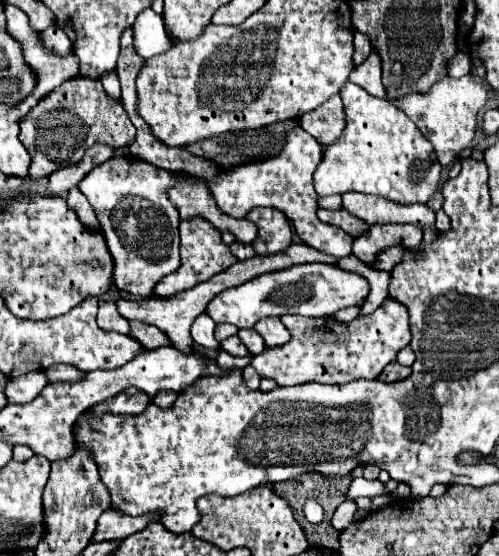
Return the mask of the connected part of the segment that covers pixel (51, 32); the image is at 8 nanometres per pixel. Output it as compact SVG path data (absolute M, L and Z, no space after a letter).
M56 26L46 28L40 34L40 40L42 40L44 48L50 50L54 56L68 56L70 50L72 50L72 44L70 44L68 36L60 28L56 28Z

